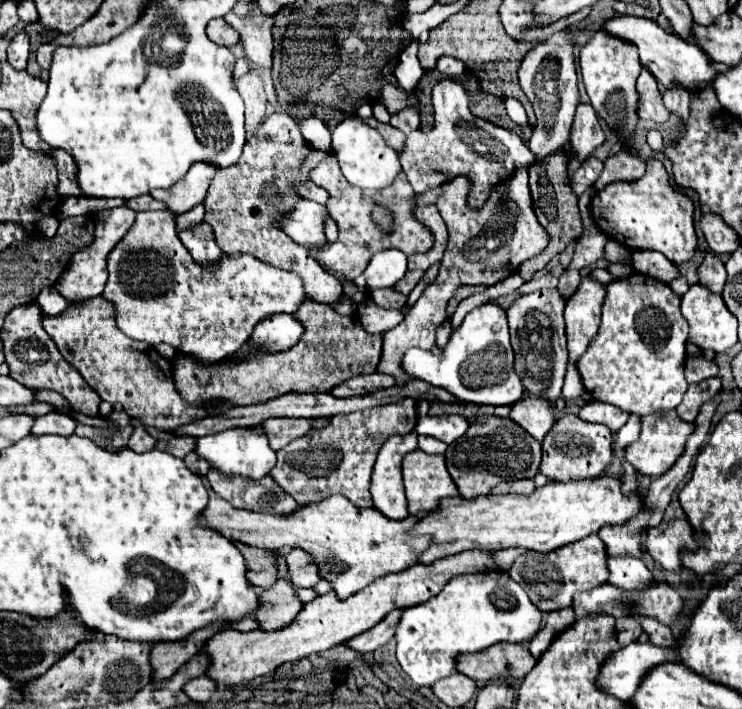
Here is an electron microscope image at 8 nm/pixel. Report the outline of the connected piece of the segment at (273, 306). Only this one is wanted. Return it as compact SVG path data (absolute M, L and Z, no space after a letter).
M166 210L136 214L134 226L108 254L108 274L104 298L116 304L118 328L128 338L150 346L166 342L176 352L194 356L204 364L218 362L236 352L250 338L250 332L262 318L280 312L294 312L296 306L306 300L298 276L258 262L258 258L252 258L250 254L226 256L218 266L214 266L214 270L202 270L202 266L190 258L190 252L180 242L176 222L170 214L166 214Z

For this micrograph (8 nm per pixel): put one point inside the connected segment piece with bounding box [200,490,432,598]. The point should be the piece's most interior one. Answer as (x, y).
(352, 546)

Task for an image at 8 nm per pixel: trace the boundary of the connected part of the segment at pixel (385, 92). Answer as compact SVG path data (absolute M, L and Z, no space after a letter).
M384 86L378 100L388 108L388 112L398 112L398 110L402 110L402 108L406 108L410 104L406 92L398 90L394 86Z

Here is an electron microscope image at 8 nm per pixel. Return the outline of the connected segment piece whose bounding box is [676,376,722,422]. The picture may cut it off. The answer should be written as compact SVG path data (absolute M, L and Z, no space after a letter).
M708 378L700 384L694 384L694 386L688 386L688 392L686 392L686 398L682 400L682 406L678 406L678 416L686 422L696 422L698 418L698 412L700 408L710 402L716 394L720 394L720 378Z

